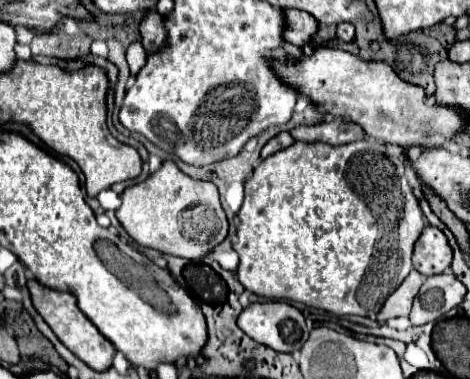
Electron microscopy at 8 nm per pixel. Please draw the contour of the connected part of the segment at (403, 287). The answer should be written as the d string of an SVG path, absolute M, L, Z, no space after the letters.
M412 270L406 280L400 284L400 288L388 296L384 306L378 312L378 320L390 320L396 316L408 316L412 310L412 302L424 282L424 276L416 270Z

